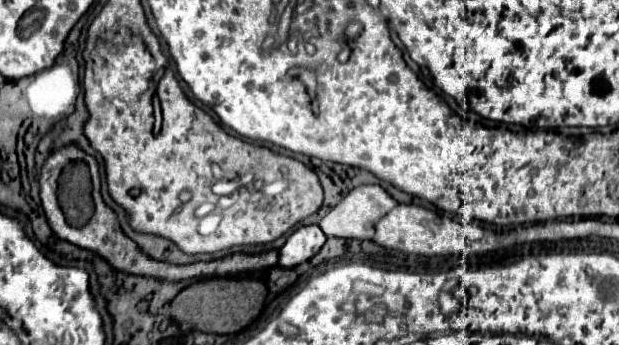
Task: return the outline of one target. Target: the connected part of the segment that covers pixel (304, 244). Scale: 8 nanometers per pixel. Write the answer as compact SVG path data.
M302 226L298 228L286 244L280 248L278 266L280 268L294 268L304 260L310 260L326 242L324 232L318 226Z

